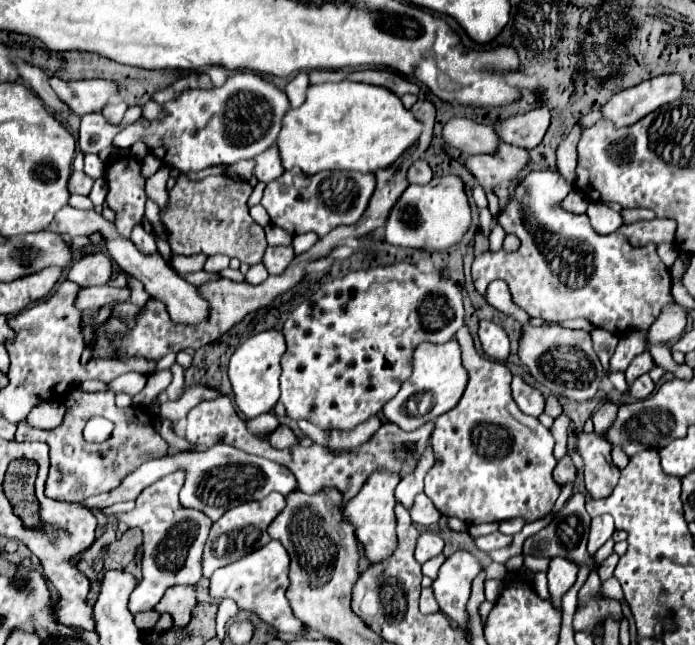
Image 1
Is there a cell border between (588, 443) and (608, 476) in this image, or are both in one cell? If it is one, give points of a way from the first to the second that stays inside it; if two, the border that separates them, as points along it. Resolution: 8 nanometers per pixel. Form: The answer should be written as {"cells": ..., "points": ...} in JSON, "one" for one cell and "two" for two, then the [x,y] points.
{"cells":"one","points":[[588,461]]}

